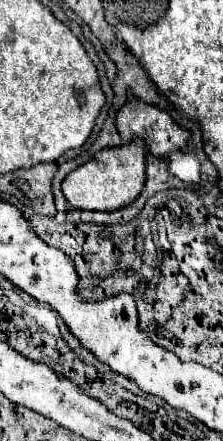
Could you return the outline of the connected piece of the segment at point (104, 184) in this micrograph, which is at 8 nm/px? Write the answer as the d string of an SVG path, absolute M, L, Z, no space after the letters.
M135 138L135 142L127 146L99 150L89 162L67 174L67 178L63 180L63 194L77 210L115 212L119 208L131 206L139 198L147 178L145 166L147 166L147 146L139 138Z

